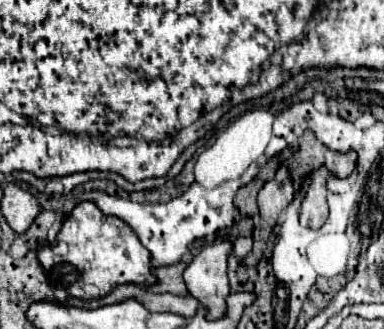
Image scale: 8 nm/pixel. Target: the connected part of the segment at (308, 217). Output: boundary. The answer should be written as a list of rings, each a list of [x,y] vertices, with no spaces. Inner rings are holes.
[[[319,167],[315,173],[311,173],[311,187],[301,203],[301,225],[305,225],[305,227],[319,229],[327,219],[327,213],[329,213],[327,199],[325,199],[327,177],[329,177],[329,171],[323,167]]]

